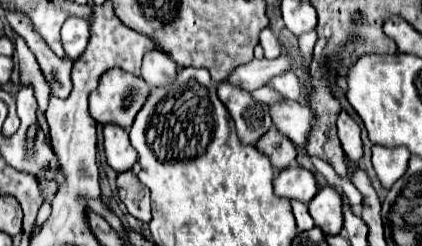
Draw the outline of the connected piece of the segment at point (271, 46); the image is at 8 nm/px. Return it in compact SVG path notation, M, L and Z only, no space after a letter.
M266 27L259 35L260 45L264 47L264 55L266 59L274 59L280 55L280 43L278 39L274 37L273 30L270 27Z

